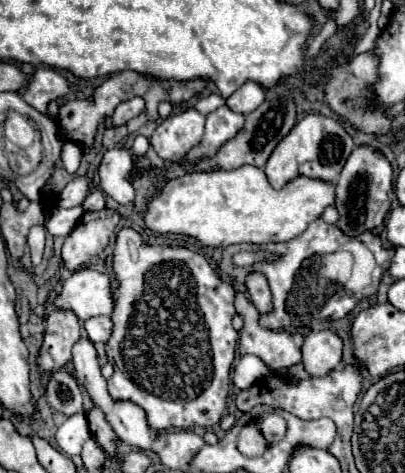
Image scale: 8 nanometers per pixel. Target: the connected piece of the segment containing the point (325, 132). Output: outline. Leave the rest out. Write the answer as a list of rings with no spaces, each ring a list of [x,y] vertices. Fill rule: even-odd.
[[[307,114],[303,120],[295,124],[295,128],[281,140],[281,144],[273,150],[269,162],[265,164],[265,176],[269,178],[273,188],[283,188],[297,176],[309,176],[315,180],[323,180],[329,184],[337,182],[337,176],[341,168],[345,166],[349,154],[353,152],[355,144],[347,130],[343,128],[341,122],[325,118],[325,116],[315,116]]]

